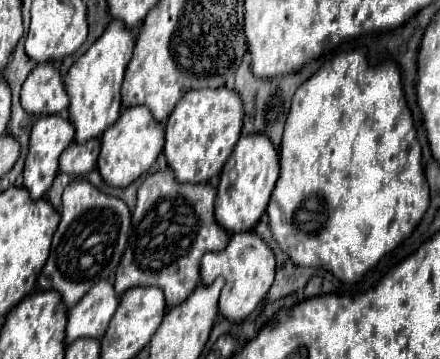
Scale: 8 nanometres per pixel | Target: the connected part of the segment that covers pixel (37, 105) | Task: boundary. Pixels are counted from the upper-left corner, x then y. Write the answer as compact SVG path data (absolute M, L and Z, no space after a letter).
M52 61L38 63L22 85L22 107L34 115L66 113L70 97L60 71Z

